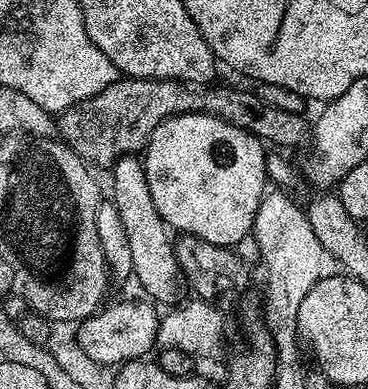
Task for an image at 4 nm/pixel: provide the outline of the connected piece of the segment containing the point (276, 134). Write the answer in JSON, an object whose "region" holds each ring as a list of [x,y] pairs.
{"region":[[[123,76],[109,84],[109,88],[97,92],[97,96],[58,115],[57,134],[84,162],[92,167],[104,168],[114,166],[116,158],[124,154],[138,155],[155,135],[155,129],[172,114],[211,114],[275,146],[299,146],[308,141],[309,122],[303,114],[281,112],[281,108],[265,104],[258,93],[252,91],[250,94],[247,90],[234,90],[231,86],[214,86],[208,88],[203,84],[174,82],[164,78]]]}

